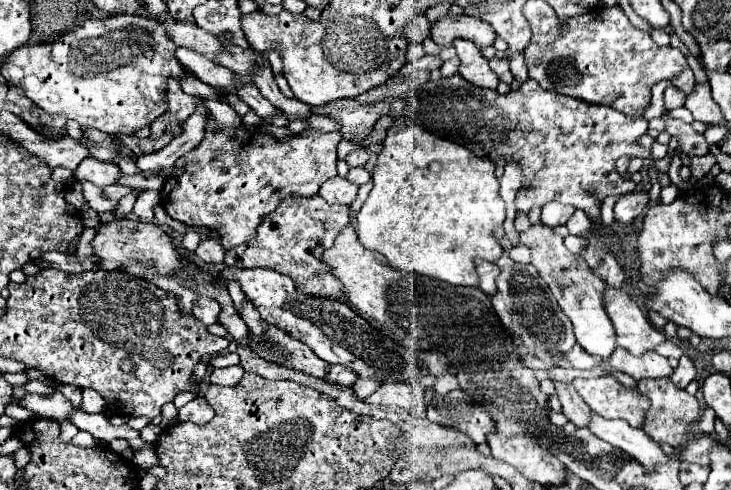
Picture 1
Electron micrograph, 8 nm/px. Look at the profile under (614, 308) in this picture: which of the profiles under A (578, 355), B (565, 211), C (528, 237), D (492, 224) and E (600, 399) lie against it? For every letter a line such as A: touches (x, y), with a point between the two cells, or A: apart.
A: apart
B: apart
C: touches (609, 317)
D: apart
E: apart

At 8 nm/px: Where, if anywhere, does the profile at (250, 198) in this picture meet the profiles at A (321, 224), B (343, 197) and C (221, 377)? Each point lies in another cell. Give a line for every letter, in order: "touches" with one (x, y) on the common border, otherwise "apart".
A: touches (270, 213)
B: touches (324, 182)
C: apart

